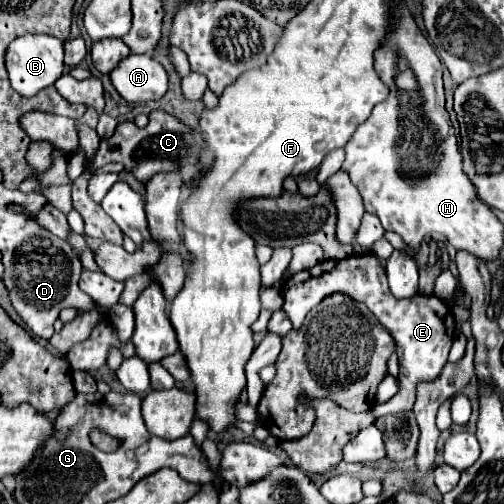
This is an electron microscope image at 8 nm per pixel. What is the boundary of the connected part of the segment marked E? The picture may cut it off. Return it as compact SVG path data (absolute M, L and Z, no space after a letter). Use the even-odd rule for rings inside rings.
M372 253L350 255L340 261L332 261L332 259L322 261L314 269L308 269L300 275L298 273L292 275L282 287L282 297L284 297L282 309L306 309L308 313L312 307L316 307L316 303L320 303L330 293L348 293L352 299L366 303L368 309L380 321L380 325L386 327L396 341L396 355L400 359L402 387L399 387L398 393L392 399L374 407L374 417L413 409L416 383L420 379L434 379L436 375L440 375L442 367L446 365L448 351L453 343L452 311L444 305L442 299L434 295L418 293L408 299L396 299L388 289L384 265ZM448 319L450 319L450 327L446 325Z

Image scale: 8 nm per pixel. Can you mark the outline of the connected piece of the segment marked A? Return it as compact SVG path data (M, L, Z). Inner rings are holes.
M130 53L112 73L112 85L128 103L158 101L168 91L166 69L150 55Z

